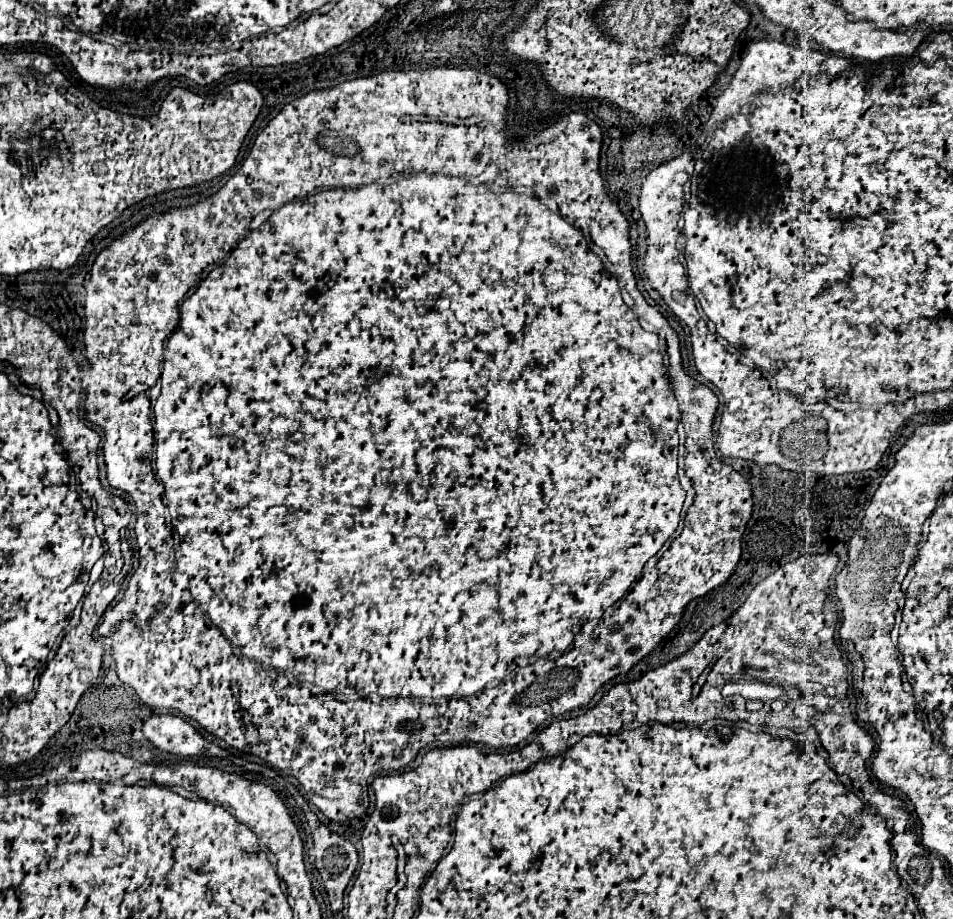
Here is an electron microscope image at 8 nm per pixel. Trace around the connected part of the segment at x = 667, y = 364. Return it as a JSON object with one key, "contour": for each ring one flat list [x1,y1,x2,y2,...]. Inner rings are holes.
{"contour":[[436,67,436,69,424,69,424,71,380,71,380,73,378,73,378,75,372,75,372,77,358,77,358,79,352,79,352,81,344,81,344,83,340,83,340,85,336,85,336,87,330,87,330,89,316,89,316,91,310,91,310,93,306,93,306,95,302,95,302,97,298,97,298,99,294,99,294,101,292,101,292,103,288,103,288,105,284,105,284,107,282,107,282,111,280,111,280,113,278,113,278,115,276,115,276,117,274,117,274,119,272,119,272,121,270,121,270,123,268,123,268,125,266,125,266,127,264,127,264,131,262,131,262,133,260,133,260,135,258,135,258,137,256,137,256,143,254,143,254,147,252,147,252,149,250,149,250,153,248,153,248,157,246,157,246,161,244,161,244,163,242,163,242,165,240,165,240,169,238,169,238,173,234,173,234,175,232,175,232,177,230,177,230,179,228,179,228,183,226,183,226,185,224,185,224,187,220,187,220,189,218,189,218,191,216,191,216,193,214,193,214,195,210,195,210,197,208,197,208,199,204,199,204,201,200,201,200,203,196,203,196,205,190,205,190,207,180,207,180,209,170,209,170,211,164,211,164,213,154,213,154,215,150,215,150,217,146,217,146,219,144,219,144,221,142,221,142,223,138,223,138,225,136,225,136,227,134,227,134,229,128,229,128,231,124,231,124,233,122,233,122,235,120,235,120,237,116,237,116,239,114,239,114,241,112,241,112,243,110,243,110,245,108,245,108,247,106,247,106,249,102,249,102,251,100,251,100,253,98,253,98,257,96,257,96,261,94,261,94,265,92,265,92,271,90,271,90,275,92,275,92,277,90,277,90,283,88,283,88,287,86,287,86,293,88,293,88,295,86,295,86,303,84,303,84,309,86,309,86,319,84,319,84,343,86,343,86,351,88,351,88,353,90,353,90,355,88,355,88,359,90,359,90,363,92,363,92,371,90,371,90,370,91,370,91,369,89,369,89,368,88,368,88,367,84,367,84,371,86,371,86,377,84,377,84,381,82,381,82,383,84,383,84,391,82,391,82,397,81,397,81,398,80,398,80,405,79,405,79,406,78,406,78,407,80,407,80,409,85,409,85,410,80,410,80,418,85,418,85,419,84,419,84,421,86,421,86,425,88,425,88,427,92,427,92,428,94,428,94,429,95,429,95,430,96,430,96,431,97,431,97,432,98,432,98,431,99,431,99,432,98,432,98,433,99,433,99,434,100,434,100,435,101,435,101,436,103,436,103,437,104,437,104,439,103,439,103,441,104,441,104,443,103,443,103,445,102,445,102,449,103,449,103,451,102,451,102,449,101,449,101,448,100,448,100,449,99,449,99,450,98,450,98,453,97,453,97,455,98,455,98,465,99,465,99,477,100,477,100,481,101,481,101,483,102,483,102,487,104,487,104,489,106,489,106,490,107,490,107,491,109,491,109,492,110,492,110,493,111,493,111,494,114,494,114,495,118,495,118,496,121,496,121,497,122,497,122,498,123,498,123,499,124,499,124,500,125,500,125,501,127,501,127,503,130,503,130,506,131,506,131,511,132,511,132,513,133,513,133,515,134,515,134,516,135,516,135,518,136,518,136,515,137,515,137,521,136,521,136,535,135,535,135,534,134,534,134,531,133,531,133,529,134,529,134,524,129,524,129,525,128,525,128,527,127,527,127,528,128,528,128,529,129,529,129,532,130,532,130,539,131,539,131,540,132,540,132,543,136,543,136,545,137,545,137,547,136,547,136,546,134,546,134,547,133,547,133,546,131,546,131,548,132,548,132,550,133,550,133,552,134,552,134,549,135,549,135,552,134,552,134,556,133,556,133,558,132,558,132,559,134,559,134,560,135,560,135,563,136,563,136,565,137,565,137,566,138,566,138,567,137,567,137,569,136,569,136,571,135,571,135,572,134,572,134,573,133,573,133,575,132,575,132,576,131,576,131,578,130,578,130,580,129,580,129,583,128,583,128,586,127,586,127,589,126,589,126,592,125,592,125,593,121,593,121,592,122,592,122,590,121,590,121,587,120,587,120,586,118,586,118,585,115,585,115,584,114,584,114,583,109,583,109,582,110,582,110,581,111,581,111,580,107,580,107,579,104,579,104,578,102,578,102,579,101,579,101,578,100,578,100,579,98,579,98,580,97,580,97,582,96,582,96,583,94,583,94,584,93,584,93,585,92,585,92,587,91,587,91,589,90,589,90,591,89,591,89,592,88,592,88,593,87,593,87,595,92,595,92,601,104,601,104,607,102,607,102,615,100,615,100,617,96,617,96,613,98,613,98,605,96,605,96,607,94,607,94,605,90,605,90,607,86,607,86,605,84,605,84,597,83,597,83,600,82,600,82,601,83,601,83,604,82,604,82,609,81,609,81,616,80,616,80,623,79,623,79,625,98,625,98,631,100,631,100,635,102,635,102,637,104,637,104,639,106,639,106,651,104,651,104,655,102,655,102,663,100,663,100,673,98,673,98,677,100,677,100,675,102,675,102,671,108,671,108,669,112,669,112,671,114,671,114,673,116,673,116,675,118,675,118,679,120,679,120,681,122,681,122,683,124,683,124,685,128,685,128,689,132,689,132,693,136,693,136,697,140,697,140,699,142,699,142,701,144,701,144,703,146,703,146,705,150,705,150,707,166,707,166,709,178,709,178,711,182,711,182,713,184,713,184,715,186,715,186,717,192,717,192,719,196,719,196,721,200,721,200,725,202,725,202,727,204,727,204,729,206,729,206,731,210,731,210,733,214,733,214,735,216,735,216,737,220,737,220,739,224,739,224,741,226,741,226,743,228,743,228,745,232,745,232,747,236,747,236,749,240,749,240,751,250,751,250,753,254,753,254,755,258,755,258,757,262,757,262,759,264,759,264,761,266,761,266,763,268,763,268,765,272,765,272,767,274,767,274,769,280,769,280,771,282,771,282,773,286,773,286,775,292,775,292,777,294,777,294,779,296,779,296,781,298,781,298,783,300,783,300,785,302,785,302,789,304,789,304,791,306,791,306,797,308,797,308,801,310,801,310,803,312,803,312,805,316,805,316,807,318,807,318,809,320,809,320,811,322,811,322,813,324,813,324,815,326,815,326,817,328,817,328,819,334,819,334,821,344,821,344,819,348,819,348,817,350,817,350,819,352,819,352,817,360,817,360,815,364,815,364,813,366,813,366,809,368,809,368,803,370,803,370,801,368,801,368,783,370,783,370,779,372,779,372,777,376,777,376,773,382,773,382,771,398,771,398,769,402,769,402,767,406,767,406,765,408,765,408,763,410,763,410,761,412,761,412,759,414,759,414,757,416,757,416,755,418,755,418,751,420,751,420,749,422,749,422,747,428,747,428,745,430,745,430,743,446,743,446,745,456,745,456,743,462,743,462,741,476,741,476,743,488,743,488,745,492,745,492,747,512,747,512,745,518,745,518,743,520,743,520,741,524,741,524,739,526,739,526,737,528,737,528,735,530,735,530,733,532,733,532,731,534,731,534,729,538,729,538,727,540,727,540,725,542,725,542,723,544,723,544,721,550,721,550,719,556,719,556,717,560,717,560,715,562,715,562,713,566,713,566,711,572,711,572,709,578,709,578,707,584,707,584,705,588,705,588,703,590,703,590,701,592,701,592,697,594,697,594,693,596,693,596,691,598,691,598,689,600,689,600,687,602,687,602,685,604,685,604,683,606,683,606,681,610,681,610,679,614,679,614,677,616,677,616,675,620,675,620,673,628,673,628,671,630,671,630,669,632,669,632,667,634,667,634,665,636,665,636,663,638,663,638,661,640,661,640,659,644,659,644,657,646,657,646,655,648,655,648,653,650,653,650,651,652,651,652,649,654,649,654,647,656,647,656,645,658,645,658,643,660,643,660,641,662,641,662,639,664,639,664,637,666,637,666,635,668,635,668,633,670,633,670,631,672,631,672,629,674,629,674,627,676,627,676,623,678,623,678,621,680,621,680,617,682,617,682,613,684,613,684,609,686,609,686,605,688,605,688,603,690,603,690,601,692,601,692,599,696,599,696,597,704,597,704,595,706,595,706,593,710,593,710,591,712,591,712,589,714,589,714,587,720,587,720,585,724,585,724,583,726,583,726,581,728,581,728,579,730,579,730,575,732,575,732,573,734,573,734,569,736,569,736,565,738,565,738,561,740,561,740,547,742,547,742,535,744,535,744,531,746,531,746,523,748,523,748,519,750,519,750,517,752,517,752,511,754,511,754,501,752,501,752,487,750,487,750,483,748,483,748,481,746,481,746,479,744,479,744,477,742,477,742,475,740,475,740,473,735,473,735,472,737,472,737,471,735,471,735,470,734,470,734,469,733,469,733,468,732,468,732,467,731,467,731,466,729,466,729,465,727,465,727,464,711,464,711,465,710,465,710,463,712,463,712,459,714,459,714,447,712,447,712,419,714,419,714,413,716,413,716,409,718,409,718,397,716,397,716,395,714,395,714,391,712,391,712,389,708,389,708,387,706,387,706,385,702,385,702,383,698,383,698,381,694,381,694,379,692,379,692,377,688,377,688,375,686,375,686,373,684,373,684,369,683,369,683,366,682,366,682,357,681,357,681,350,680,350,680,347,678,347,678,341,676,341,676,339,678,339,678,335,676,335,676,331,675,331,675,330,674,330,674,329,672,329,672,327,670,327,670,325,668,325,668,321,666,321,666,319,664,319,664,317,662,317,662,315,660,315,660,313,658,313,658,311,656,311,656,309,654,309,654,307,652,307,652,305,648,305,648,303,646,303,646,299,644,299,644,297,642,297,642,293,640,293,640,291,638,291,638,289,636,289,636,277,634,277,634,271,632,271,632,243,630,243,630,223,628,223,628,219,626,219,626,217,624,217,624,215,622,215,622,213,620,213,620,209,618,209,618,207,616,207,616,205,614,205,614,203,612,203,612,201,610,201,610,199,608,199,608,195,606,195,606,191,604,191,604,183,602,183,602,177,600,177,600,173,598,173,598,155,600,155,600,145,602,145,602,131,600,131,600,127,598,127,598,125,596,125,596,123,594,123,594,121,592,121,592,119,588,119,588,117,586,117,586,115,584,115,584,113,583,113,583,112,581,112,581,111,576,111,576,112,572,112,572,113,570,113,570,114,569,114,569,115,567,115,567,116,565,116,565,117,562,117,562,118,561,118,561,119,559,119,559,120,560,120,560,121,557,121,557,122,555,122,555,123,554,123,554,124,552,124,552,125,551,125,551,126,549,126,549,127,547,127,547,128,545,128,545,129,544,129,544,130,542,130,542,131,540,131,540,133,538,133,538,135,530,135,530,137,526,137,526,139,510,139,510,137,508,137,508,135,506,135,506,133,502,133,502,131,504,131,504,113,506,113,506,103,508,103,508,89,506,89,506,87,504,87,504,85,502,85,502,83,500,83,500,81,498,81,498,79,496,79,496,77,492,77,492,75,486,75,486,73,480,73,480,71,474,71,474,69,454,69,454,67],[518,185,524,185,524,186,530,186,530,187,532,187,532,188,533,188,533,190,534,190,534,194,533,194,533,195,532,195,532,196,522,196,522,195,520,195,520,194,517,194,517,193,515,193,515,192,511,192,511,191,506,191,506,189,508,189,508,188,509,188,509,187,518,187],[264,209,272,209,272,211,274,211,274,213,272,213,272,215,270,215,270,217,268,217,268,221,264,221,264,223,262,223,262,227,258,227,258,229,252,229,252,231,250,231,250,233,248,233,248,225,250,225,250,219,252,219,252,217,254,217,254,215,258,215,258,213,260,213,260,211,264,211],[560,215,564,215,564,217,566,217,566,219,568,219,568,221,572,221,572,223,574,223,574,225,576,225,576,227,578,227,578,229,579,229,579,230,580,230,580,231,581,231,581,232,582,232,582,233,580,233,580,231,578,231,578,229,576,229,576,227,574,227,574,225,564,225,564,217,560,217],[226,255,228,255,228,259,226,259,226,261,224,261,224,263,222,263,222,265,218,265,218,267,216,267,216,269,212,269,212,271,210,271,210,273,208,273,208,275,206,275,206,279,202,279,202,281,200,281,200,277,202,277,202,269,204,269,204,267,206,267,206,265,210,265,210,263,220,263,220,261,222,261,222,259,224,259,224,257,226,257],[182,297,184,297,184,298,183,298,183,299,186,299,186,298,188,298,188,299,186,299,186,301,184,301,184,303,182,303,182,309,180,309,180,323,178,323,178,301,180,301,180,299,182,299],[162,353,164,353,164,369,162,369,162,391,161,391,161,379,159,379,159,380,158,380,158,377,160,377,160,361,162,361],[152,410,153,410,153,411,154,411,154,414,155,414,155,425,154,425,154,431,155,431,155,433,156,433,156,440,155,440,155,441,156,441,156,446,155,446,155,447,156,447,156,460,155,460,155,469,156,469,156,470,155,470,155,471,156,471,156,473,155,473,155,474,156,474,156,475,154,475,154,469,152,469,152,445,154,445,154,431,152,431,152,423,154,423,154,414,153,414,153,412,152,412],[200,612,202,612,202,613,203,613,203,616,204,616,204,614,205,614,205,616,207,616,207,617,205,617,205,619,206,619,206,620,203,620,203,624,206,624,206,623,207,623,207,625,201,625,201,620,200,620,200,615,198,615,198,613,200,613],[232,649,234,649,234,655,236,655,236,657,240,657,240,661,232,661,232,659,233,659,233,651,232,651],[260,664,261,664,261,665,262,665,262,666,263,666,263,667,264,667,264,666,266,666,266,667,271,667,271,668,274,668,274,669,276,669,276,671,274,671,274,675,288,675,288,677,294,677,294,679,296,679,296,680,298,680,298,681,300,681,300,683,292,683,292,681,290,681,290,683,288,683,288,685,290,685,290,699,288,699,288,707,286,707,286,711,284,711,284,717,282,717,282,715,280,715,280,719,276,719,276,723,274,723,274,721,272,721,272,725,260,725,260,723,258,723,258,721,256,721,256,719,254,719,254,717,252,717,252,719,250,719,250,721,248,721,248,723,250,723,250,725,248,725,248,727,246,727,246,725,244,725,244,729,246,729,246,731,248,731,248,733,250,733,250,737,244,737,244,733,242,733,242,715,238,715,238,711,240,711,240,705,238,705,238,701,236,701,236,697,234,697,234,695,232,695,232,691,230,691,230,689,260,689,260,685,262,685,262,675,264,675,264,673,262,673,262,667,260,667],[228,701,230,701,230,703,232,703,232,707,226,707,226,703,228,703]]}

